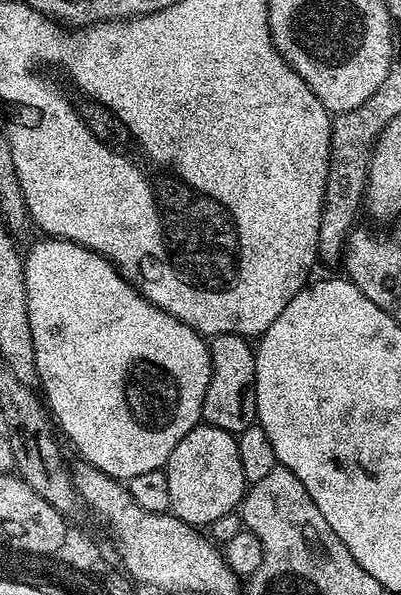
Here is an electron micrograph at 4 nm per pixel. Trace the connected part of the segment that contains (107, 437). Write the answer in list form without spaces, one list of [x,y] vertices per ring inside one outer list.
[[[46,237],[41,240],[31,247],[30,254],[28,252],[25,254],[24,283],[28,299],[28,323],[32,323],[32,347],[36,351],[34,366],[38,372],[40,393],[48,406],[51,418],[56,422],[61,436],[65,440],[67,437],[78,448],[78,453],[82,456],[79,458],[85,464],[96,467],[101,473],[114,477],[117,481],[128,483],[132,475],[163,468],[172,455],[176,443],[180,443],[180,439],[184,439],[184,435],[188,435],[188,431],[195,429],[202,421],[204,395],[210,382],[210,347],[207,338],[185,325],[180,319],[168,315],[168,311],[153,305],[119,273],[117,265],[107,257],[59,237]]]

